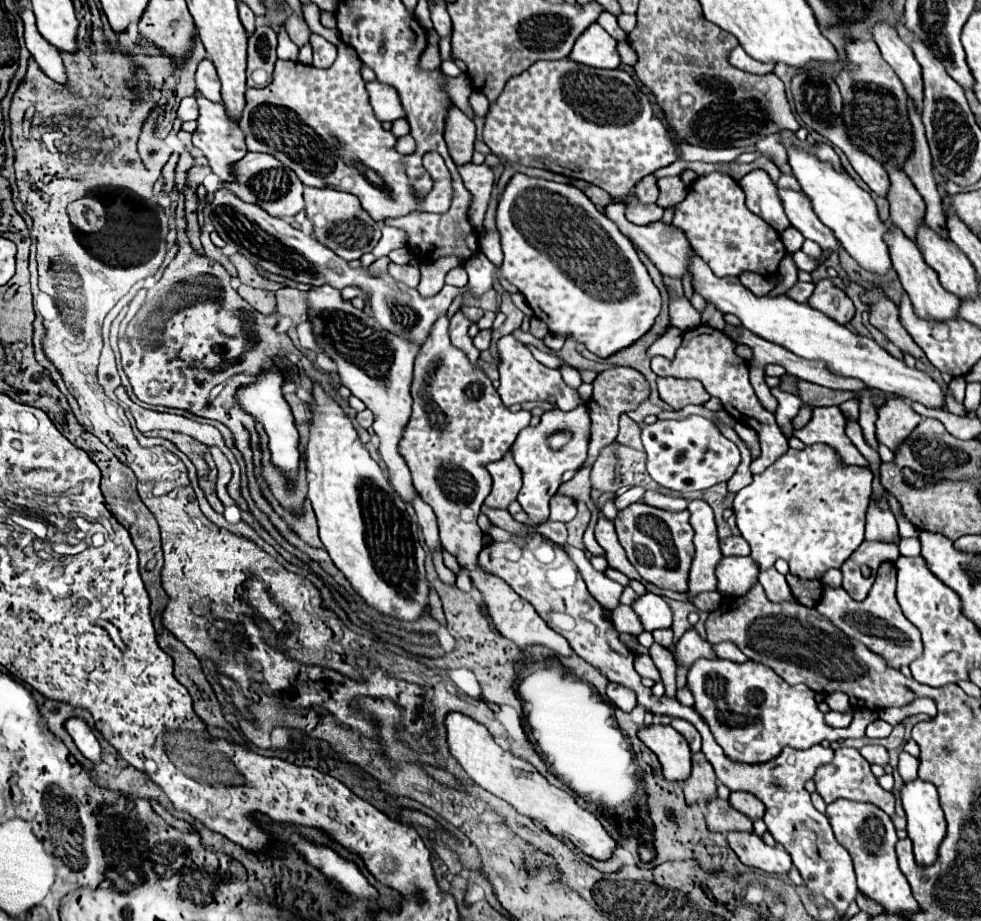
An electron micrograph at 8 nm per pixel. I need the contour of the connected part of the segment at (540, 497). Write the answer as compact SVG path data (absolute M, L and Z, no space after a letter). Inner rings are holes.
M581 405L573 411L547 411L541 417L541 423L537 427L525 427L519 437L513 443L513 455L515 455L515 463L519 465L521 473L523 473L523 487L517 495L517 501L521 505L521 509L529 515L527 525L539 525L543 521L549 519L549 499L551 495L557 493L559 485L563 483L561 477L565 471L573 469L581 469L585 459L587 459L587 435L591 431L591 421L587 415L587 407ZM557 431L569 431L571 439L567 445L563 445L561 449L551 449L549 445L549 435L557 433Z

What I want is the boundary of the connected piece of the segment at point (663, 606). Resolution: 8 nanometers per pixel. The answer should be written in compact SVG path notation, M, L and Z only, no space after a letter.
M645 593L643 597L639 597L633 605L633 611L643 625L643 631L653 633L657 629L669 629L673 625L673 613L669 605L665 603L665 599L653 593Z

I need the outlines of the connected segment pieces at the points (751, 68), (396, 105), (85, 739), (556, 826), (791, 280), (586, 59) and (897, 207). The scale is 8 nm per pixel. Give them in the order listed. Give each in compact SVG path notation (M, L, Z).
M735 47L731 53L729 53L729 63L741 71L747 71L747 73L753 73L753 75L767 75L767 73L773 73L775 69L775 63L761 63L761 61L755 61L751 59L741 47Z
M371 81L371 83L367 83L367 91L371 97L371 107L381 121L393 123L395 119L405 117L401 99L391 85L381 85L379 81Z
M71 717L67 723L67 733L73 737L75 745L79 747L79 751L93 763L99 763L101 759L101 745L93 733L93 729L87 725L85 719L81 717Z
M449 713L445 725L447 725L447 743L451 755L461 763L461 767L479 787L513 805L517 813L543 823L553 835L563 835L571 839L573 845L581 849L585 855L597 861L607 861L613 855L617 843L603 829L599 819L587 809L579 807L567 791L551 785L543 775L537 773L537 769L531 763L527 763L521 757L515 757L513 753L503 751L481 723L461 713Z
M787 254L779 264L783 282L778 284L769 295L777 296L786 293L798 281L798 268L790 254Z
M593 23L577 39L569 57L597 69L617 69L621 63L617 53L617 41L599 23Z
M887 163L885 169L891 181L887 193L887 201L891 205L891 223L897 225L909 239L913 239L919 223L923 223L925 203L903 169L899 169L895 163Z

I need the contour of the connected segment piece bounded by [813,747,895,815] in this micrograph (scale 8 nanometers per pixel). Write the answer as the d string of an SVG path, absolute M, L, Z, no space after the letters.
M851 747L835 749L833 761L827 763L827 765L821 765L813 775L813 781L815 781L817 793L823 797L825 803L833 803L837 799L849 799L849 801L873 803L879 809L883 809L887 815L895 813L895 797L893 797L893 793L883 791L877 785L877 779L873 777L873 773L869 769L869 763L857 753L857 749L851 749Z

